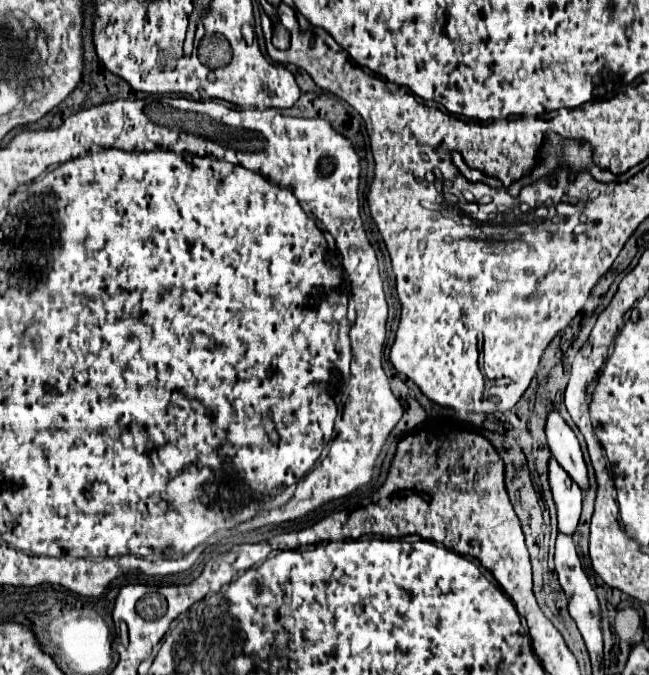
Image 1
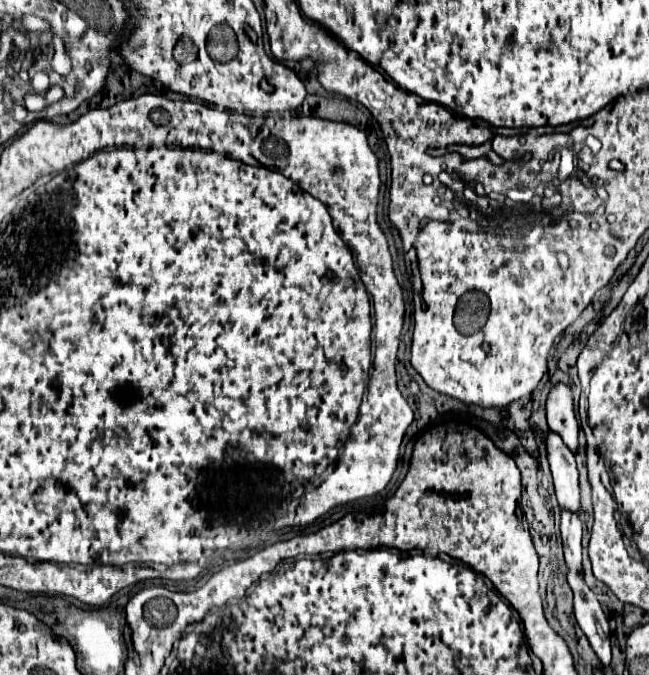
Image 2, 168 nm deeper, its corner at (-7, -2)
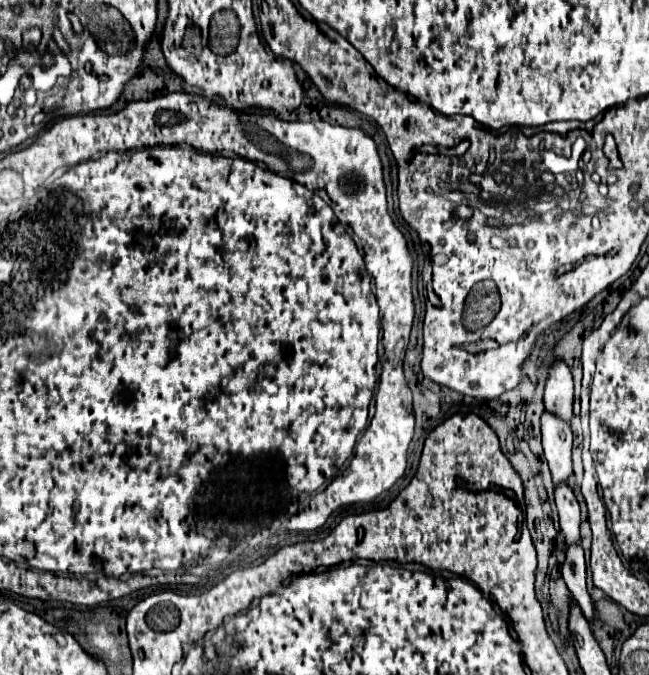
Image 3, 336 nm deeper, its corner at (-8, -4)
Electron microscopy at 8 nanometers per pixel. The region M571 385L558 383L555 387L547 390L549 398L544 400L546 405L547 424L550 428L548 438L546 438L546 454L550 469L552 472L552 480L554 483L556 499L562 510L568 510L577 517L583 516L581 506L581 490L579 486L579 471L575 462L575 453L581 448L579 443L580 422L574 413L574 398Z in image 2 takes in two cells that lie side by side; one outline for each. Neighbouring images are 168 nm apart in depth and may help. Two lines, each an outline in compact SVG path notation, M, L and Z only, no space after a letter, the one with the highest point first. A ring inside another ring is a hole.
M558 383L547 390L549 398L544 400L546 405L547 424L550 432L554 432L563 439L563 443L573 453L581 448L579 443L580 422L574 413L574 398L571 385Z
M550 432L546 439L546 454L548 454L555 495L559 506L562 510L568 510L577 517L581 517L583 516L583 510L579 471L578 466L576 466L575 455L563 443L563 439L554 432Z

